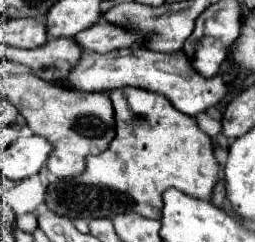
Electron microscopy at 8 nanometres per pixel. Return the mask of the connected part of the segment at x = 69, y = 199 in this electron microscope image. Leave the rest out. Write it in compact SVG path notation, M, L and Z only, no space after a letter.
M126 87L126 89L116 89L114 93L108 93L112 103L114 103L114 121L116 121L116 137L114 141L108 145L108 149L100 155L88 155L86 157L86 169L74 177L74 179L60 179L56 185L50 185L48 191L46 191L46 205L50 211L58 213L58 215L64 215L64 217L72 217L76 215L76 219L102 219L102 217L114 217L114 215L124 215L124 213L138 213L146 219L158 219L158 209L162 209L162 193L168 189L168 187L176 187L178 191L190 195L190 197L198 197L198 199L208 199L208 195L212 195L212 189L216 185L216 181L220 179L218 177L218 161L214 159L212 155L212 139L194 123L192 117L180 113L178 109L174 109L170 105L170 101L166 101L166 97L162 97L160 93L152 93L152 91L146 91L146 89L136 89L136 87Z

